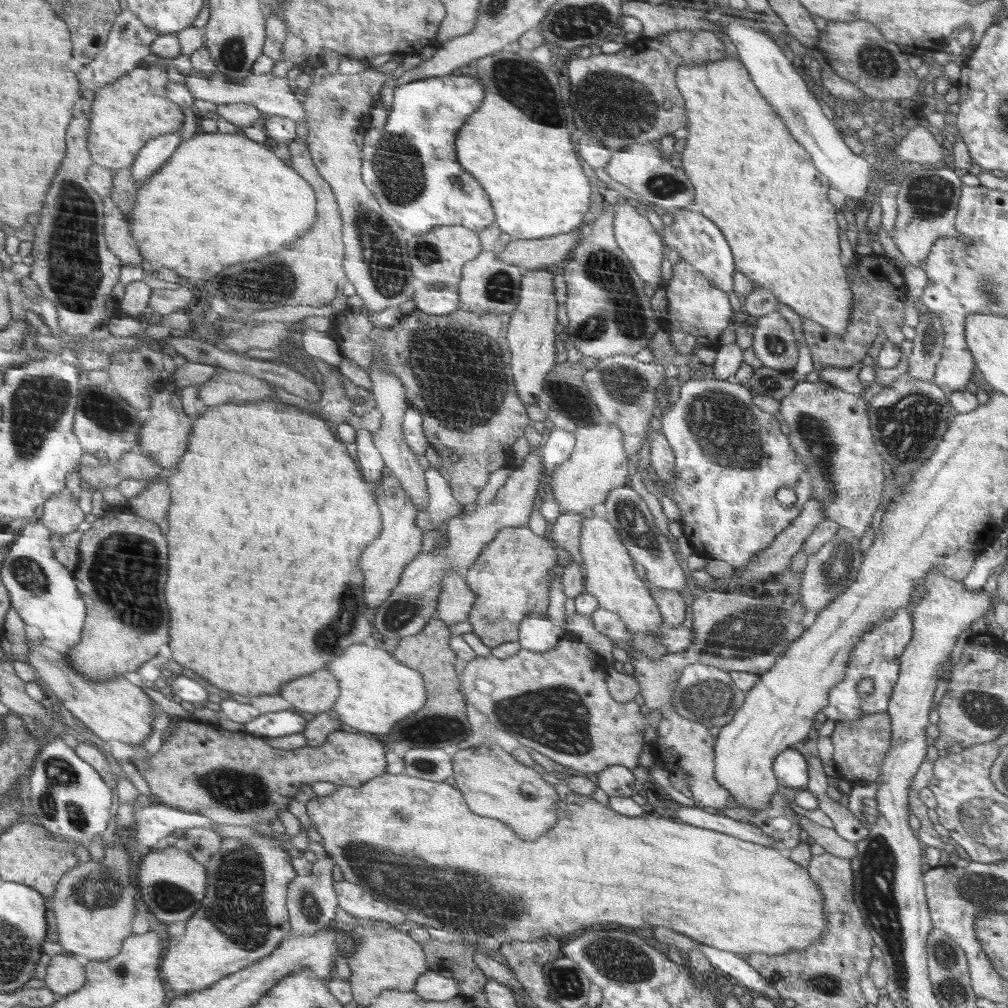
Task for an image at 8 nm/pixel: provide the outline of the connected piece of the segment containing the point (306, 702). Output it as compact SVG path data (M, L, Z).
M326 667L291 680L279 695L298 711L320 714L331 710L340 696L339 681Z

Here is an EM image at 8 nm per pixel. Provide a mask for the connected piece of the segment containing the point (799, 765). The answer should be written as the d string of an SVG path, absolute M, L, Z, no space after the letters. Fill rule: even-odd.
M788 747L774 762L774 773L779 784L799 790L806 789L810 782L807 760L796 749Z

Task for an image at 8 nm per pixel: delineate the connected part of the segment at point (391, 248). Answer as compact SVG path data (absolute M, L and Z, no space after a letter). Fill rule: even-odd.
M365 68L365 71L350 75L338 72L322 76L299 93L305 110L306 142L311 159L320 176L331 188L336 188L336 200L340 200L340 208L344 208L343 244L348 244L348 280L364 301L361 311L367 316L368 312L399 306L426 287L411 268L408 235L380 208L374 193L362 184L363 178L360 178L360 162L363 160L356 144L356 132L360 128L360 118L372 110L376 100L381 100L380 90L384 82L384 73Z

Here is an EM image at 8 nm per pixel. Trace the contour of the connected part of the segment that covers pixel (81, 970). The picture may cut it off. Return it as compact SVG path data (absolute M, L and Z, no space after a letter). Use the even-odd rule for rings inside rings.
M67 952L53 956L46 982L61 998L77 993L88 982L87 962Z

